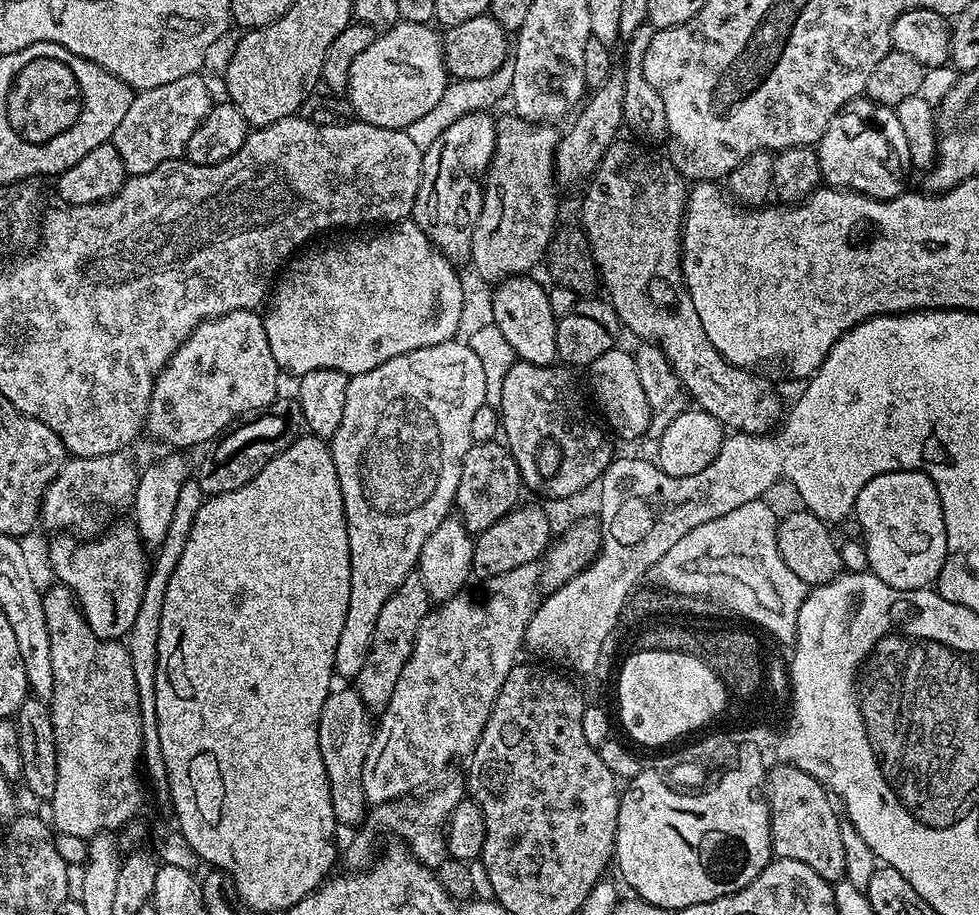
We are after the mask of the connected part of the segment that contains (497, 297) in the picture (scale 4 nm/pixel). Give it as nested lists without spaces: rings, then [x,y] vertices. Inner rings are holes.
[[[531,275],[509,276],[499,281],[492,292],[491,323],[502,330],[506,342],[516,352],[517,357],[534,366],[556,364],[556,322],[558,317],[550,310],[548,288],[538,281],[531,280]]]

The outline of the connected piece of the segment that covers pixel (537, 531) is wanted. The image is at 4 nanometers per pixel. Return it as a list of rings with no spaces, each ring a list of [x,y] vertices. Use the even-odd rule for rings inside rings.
[[[517,506],[501,520],[494,522],[490,530],[479,533],[472,545],[472,576],[483,582],[506,570],[518,570],[518,566],[537,563],[554,540],[552,520],[540,508]]]

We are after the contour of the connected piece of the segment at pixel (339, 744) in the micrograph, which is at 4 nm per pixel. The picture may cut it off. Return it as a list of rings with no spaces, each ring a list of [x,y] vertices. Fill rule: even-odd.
[[[355,687],[339,688],[329,692],[326,702],[322,702],[318,722],[318,750],[322,750],[322,766],[326,766],[330,802],[334,806],[337,825],[359,825],[364,811],[370,808],[362,790],[362,762],[366,758],[366,750],[370,750],[374,724],[368,721],[370,709],[362,702]]]

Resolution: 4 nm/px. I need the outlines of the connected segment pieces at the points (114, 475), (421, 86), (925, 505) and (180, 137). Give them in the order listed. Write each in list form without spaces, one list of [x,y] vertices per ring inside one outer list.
[[[117,454],[115,456],[72,456],[65,459],[64,465],[58,470],[58,474],[50,486],[45,490],[43,498],[40,500],[40,519],[39,523],[43,525],[49,533],[52,534],[71,534],[77,538],[95,538],[104,535],[108,531],[110,525],[113,523],[115,512],[131,509],[132,499],[136,493],[136,477],[138,475],[138,468],[135,468],[130,461],[127,460],[127,455]]]
[[[427,24],[383,29],[358,57],[360,64],[364,64],[360,72],[368,72],[368,76],[372,76],[372,88],[376,88],[376,96],[372,96],[372,108],[376,108],[376,112],[368,112],[364,96],[360,96],[360,104],[350,110],[351,115],[362,124],[406,130],[410,122],[418,122],[418,118],[423,118],[429,110],[438,106],[438,98],[442,98],[450,83],[444,65],[441,33]]]
[[[880,472],[859,491],[853,504],[854,520],[864,534],[869,571],[896,590],[931,587],[948,556],[945,515],[936,483],[925,472]]]
[[[197,74],[178,78],[174,82],[166,82],[166,86],[154,86],[150,90],[133,95],[130,110],[122,122],[118,122],[118,130],[114,130],[111,144],[118,150],[118,158],[122,158],[122,166],[128,176],[150,174],[162,162],[178,160],[184,156],[190,137],[198,126],[207,118],[214,103],[212,92]]]

